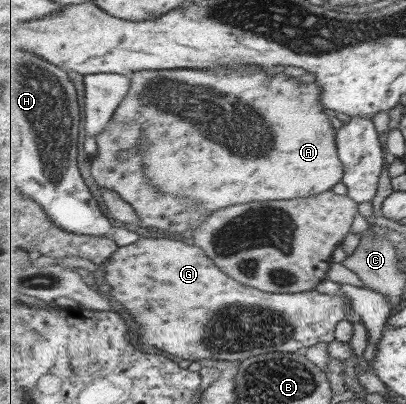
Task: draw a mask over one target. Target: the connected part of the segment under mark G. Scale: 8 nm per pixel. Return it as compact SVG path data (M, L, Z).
M139 238L136 242L119 247L119 249L110 256L110 260L104 264L103 279L112 290L109 294L122 305L124 311L129 313L138 325L138 339L140 343L154 346L154 350L164 351L171 355L176 355L180 359L194 362L200 359L220 360L220 361L244 361L253 356L264 355L269 353L297 353L308 350L310 346L322 344L322 342L332 342L334 340L334 332L336 326L340 324L340 320L347 320L348 310L352 308L350 302L352 300L346 295L328 295L320 293L316 289L303 293L271 293L257 289L256 287L245 285L238 282L232 275L226 274L216 263L206 254L203 248L198 245L186 244L180 240L159 239L159 238Z

